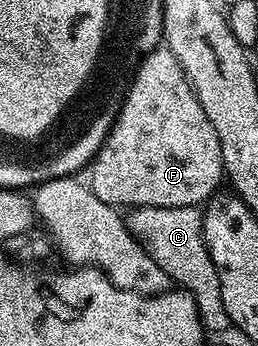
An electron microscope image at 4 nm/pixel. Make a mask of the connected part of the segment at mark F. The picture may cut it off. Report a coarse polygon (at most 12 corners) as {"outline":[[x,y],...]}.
{"outline":[[173,51],[134,70],[90,169],[116,207],[199,207],[221,143]]}

